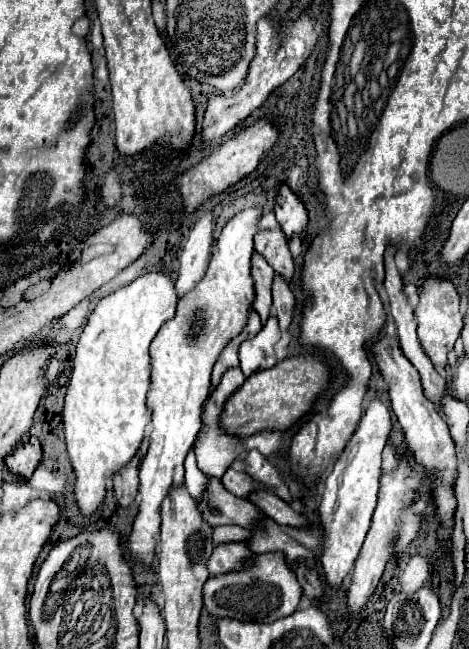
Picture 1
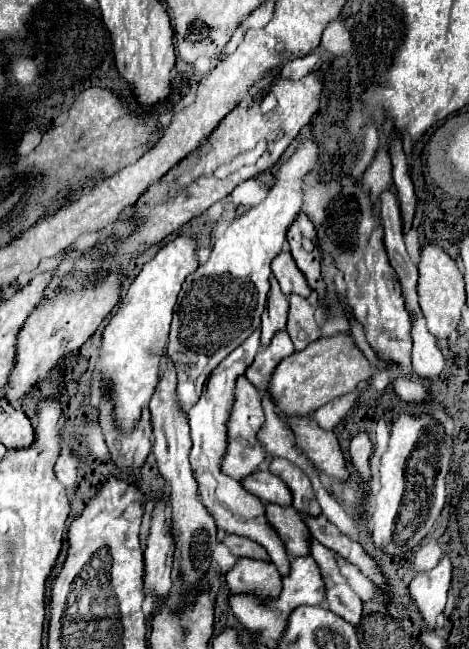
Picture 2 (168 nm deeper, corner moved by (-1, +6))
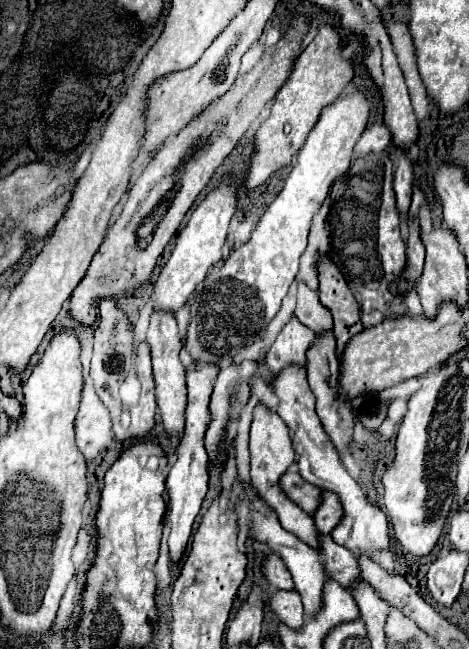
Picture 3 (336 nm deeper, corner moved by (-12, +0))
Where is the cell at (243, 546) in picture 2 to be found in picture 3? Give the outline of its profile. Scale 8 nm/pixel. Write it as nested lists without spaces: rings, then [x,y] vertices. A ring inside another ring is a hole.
[[[270,554],[262,564],[262,572],[270,584],[276,584],[278,590],[294,590],[292,576],[290,576],[288,568],[284,566],[284,562],[280,560],[280,556]]]

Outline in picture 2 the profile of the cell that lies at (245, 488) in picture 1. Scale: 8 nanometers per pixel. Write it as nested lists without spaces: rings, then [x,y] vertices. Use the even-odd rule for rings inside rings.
[[[255,470],[253,474],[241,478],[239,482],[247,492],[255,494],[261,502],[291,506],[291,492],[287,484],[281,478],[273,476],[269,470]]]

